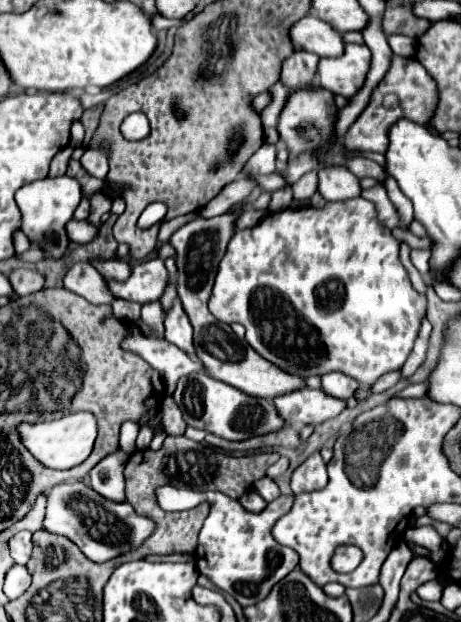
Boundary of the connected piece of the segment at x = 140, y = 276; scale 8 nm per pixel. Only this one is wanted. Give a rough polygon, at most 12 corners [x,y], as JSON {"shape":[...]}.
{"shape":[[162,259],[132,265],[120,285],[108,281],[118,299],[160,301],[168,287]]}

